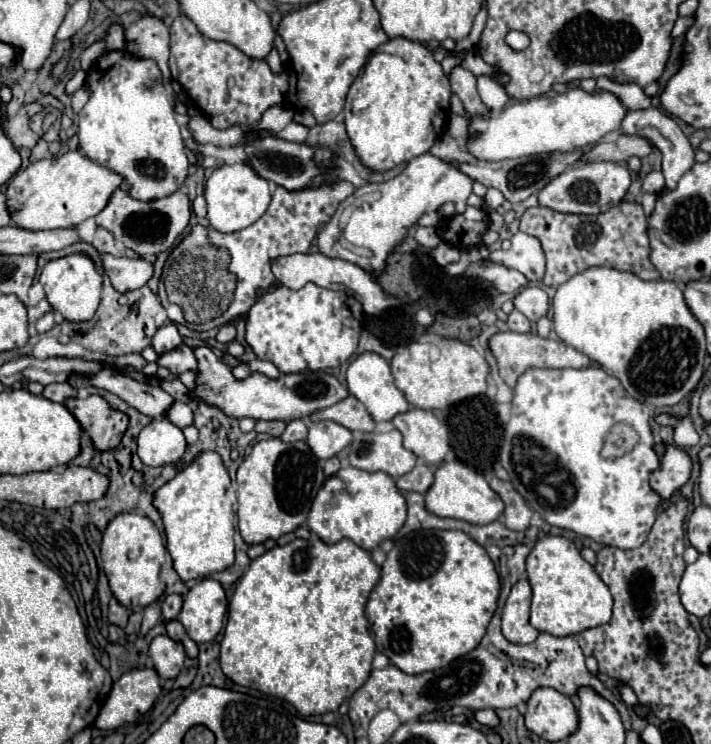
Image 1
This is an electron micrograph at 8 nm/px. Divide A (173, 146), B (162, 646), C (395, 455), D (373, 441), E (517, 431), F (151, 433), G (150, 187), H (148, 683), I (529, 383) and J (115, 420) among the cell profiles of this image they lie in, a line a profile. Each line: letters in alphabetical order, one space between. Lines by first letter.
A G
B
C D
E I
F
H
J

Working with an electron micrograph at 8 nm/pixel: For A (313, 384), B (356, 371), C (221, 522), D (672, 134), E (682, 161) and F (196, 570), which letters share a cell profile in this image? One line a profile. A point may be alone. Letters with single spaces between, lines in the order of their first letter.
A
B
C F
D E

